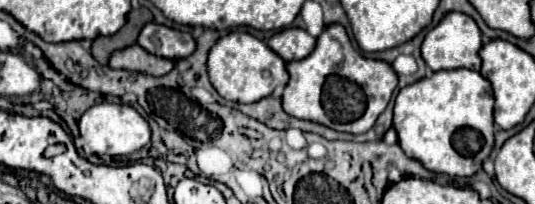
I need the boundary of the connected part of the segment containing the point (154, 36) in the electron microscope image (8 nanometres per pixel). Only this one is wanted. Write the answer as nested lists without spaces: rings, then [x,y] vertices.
[[[148,23],[142,29],[138,45],[144,47],[148,53],[164,59],[184,59],[196,49],[196,41],[190,33],[174,31],[158,23]]]

